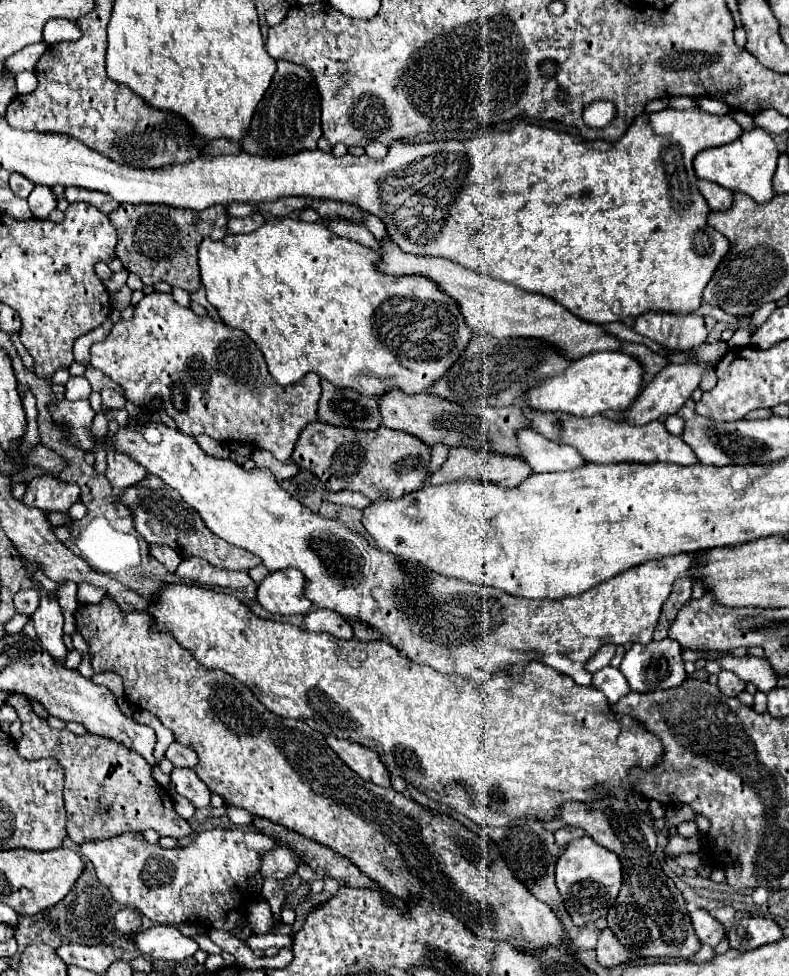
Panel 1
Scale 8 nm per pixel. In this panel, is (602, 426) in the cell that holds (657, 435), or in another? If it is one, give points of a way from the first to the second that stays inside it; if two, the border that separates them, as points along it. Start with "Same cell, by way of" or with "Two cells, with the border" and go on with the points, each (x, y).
Same cell, by way of (640, 430)

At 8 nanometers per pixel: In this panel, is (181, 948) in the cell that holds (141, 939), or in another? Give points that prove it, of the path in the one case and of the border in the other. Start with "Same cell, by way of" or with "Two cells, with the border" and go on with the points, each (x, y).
Same cell, by way of (173, 946)

